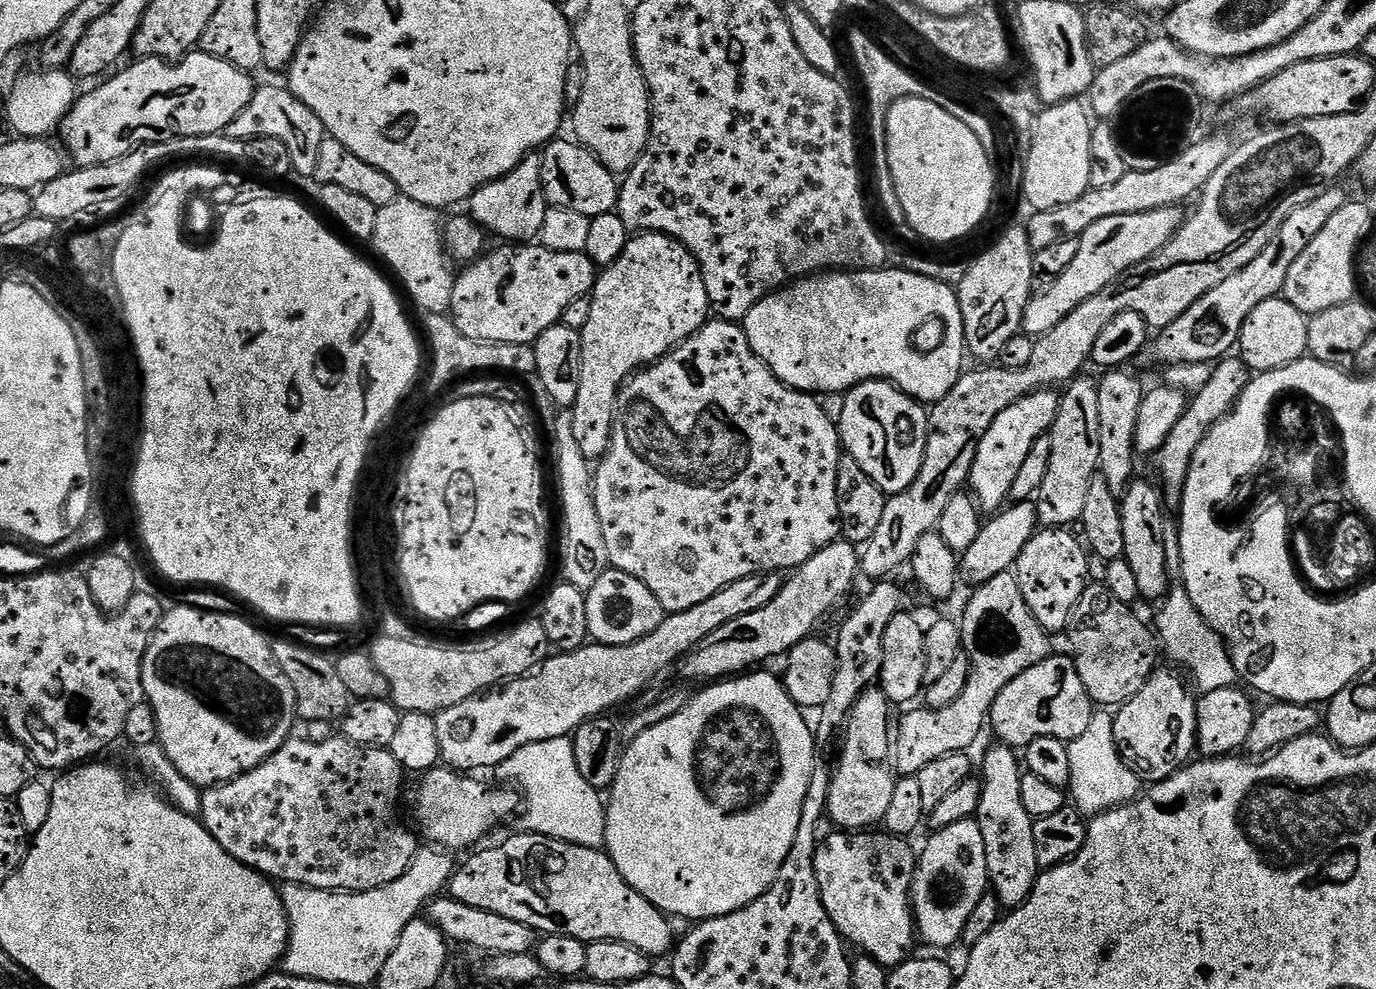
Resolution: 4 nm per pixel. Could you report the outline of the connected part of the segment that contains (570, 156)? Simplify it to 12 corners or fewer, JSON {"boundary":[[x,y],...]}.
{"boundary":[[575,139],[542,152],[544,197],[588,217],[616,212],[617,173]]}

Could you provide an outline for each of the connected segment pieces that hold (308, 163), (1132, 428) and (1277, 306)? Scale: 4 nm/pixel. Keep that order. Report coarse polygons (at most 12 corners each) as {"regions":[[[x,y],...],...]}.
{"regions":[[[287,87],[253,91],[231,140],[278,138],[315,177],[324,123]],[[1131,367],[1098,380],[1099,475],[1113,494],[1136,472],[1146,384]],[[1282,298],[1242,326],[1240,359],[1256,374],[1308,356],[1309,317]]]}

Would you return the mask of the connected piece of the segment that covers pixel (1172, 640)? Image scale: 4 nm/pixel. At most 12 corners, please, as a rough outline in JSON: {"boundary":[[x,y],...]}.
{"boundary":[[1182,586],[1169,587],[1154,632],[1201,693],[1237,683],[1228,645]]}

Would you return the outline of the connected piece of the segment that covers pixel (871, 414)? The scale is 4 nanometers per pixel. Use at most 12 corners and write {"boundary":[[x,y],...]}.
{"boundary":[[889,380],[844,396],[843,451],[885,494],[918,478],[929,409]]}

